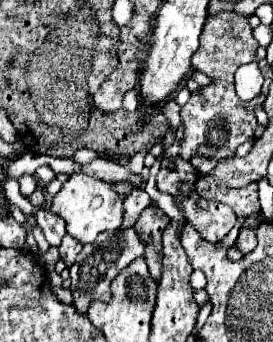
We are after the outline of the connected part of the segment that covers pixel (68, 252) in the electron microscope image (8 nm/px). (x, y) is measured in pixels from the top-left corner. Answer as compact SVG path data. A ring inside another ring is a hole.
M63 237L63 243L59 245L59 255L65 261L65 267L71 267L75 263L75 257L79 255L81 245L77 241L71 241L71 237Z

